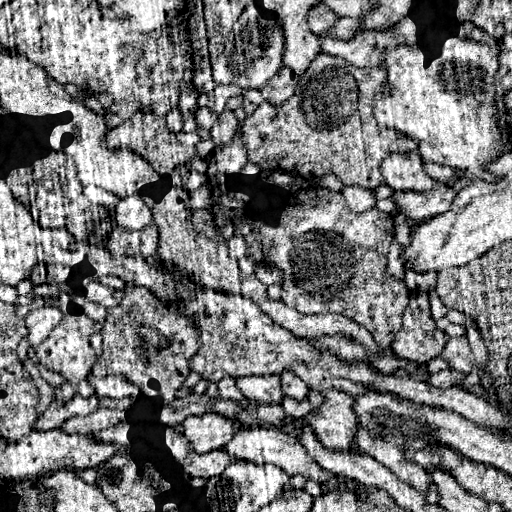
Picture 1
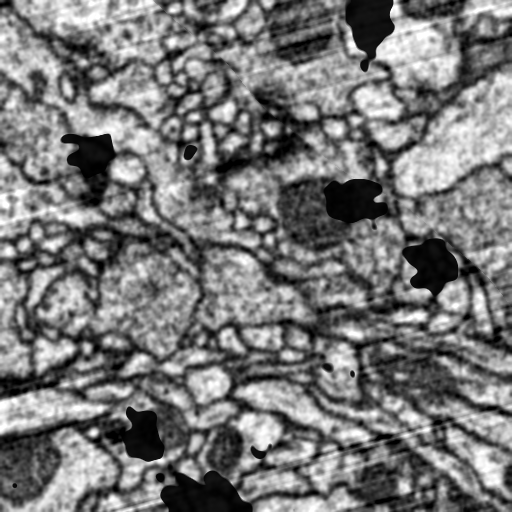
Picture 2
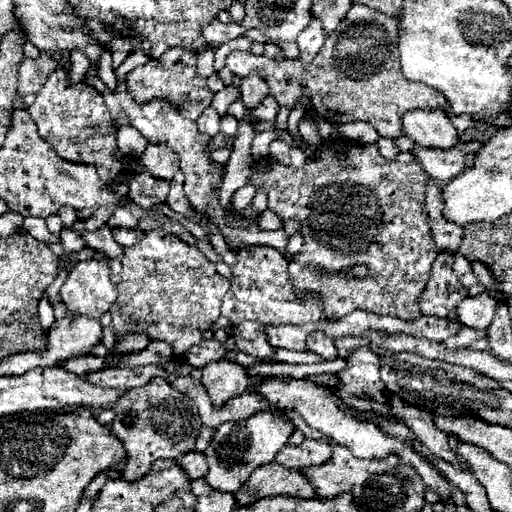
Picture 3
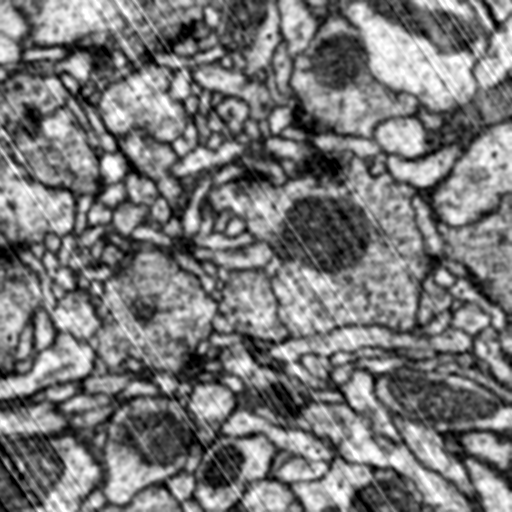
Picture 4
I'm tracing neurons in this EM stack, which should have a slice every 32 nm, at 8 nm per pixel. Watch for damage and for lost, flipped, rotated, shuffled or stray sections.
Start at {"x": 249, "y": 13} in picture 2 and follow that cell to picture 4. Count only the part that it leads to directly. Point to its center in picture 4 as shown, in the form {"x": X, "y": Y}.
{"x": 283, "y": 64}

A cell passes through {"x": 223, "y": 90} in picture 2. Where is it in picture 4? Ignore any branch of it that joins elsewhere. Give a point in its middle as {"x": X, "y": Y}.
{"x": 234, "y": 113}

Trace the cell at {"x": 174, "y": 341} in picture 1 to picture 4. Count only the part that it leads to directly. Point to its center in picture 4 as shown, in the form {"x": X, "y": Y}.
{"x": 156, "y": 312}

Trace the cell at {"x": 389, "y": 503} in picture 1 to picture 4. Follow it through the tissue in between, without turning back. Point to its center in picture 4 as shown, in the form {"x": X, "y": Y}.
{"x": 379, "y": 508}

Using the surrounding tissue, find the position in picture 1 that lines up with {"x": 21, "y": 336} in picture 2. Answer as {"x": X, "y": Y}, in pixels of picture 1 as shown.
{"x": 21, "y": 379}

